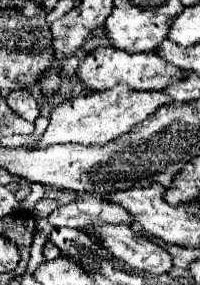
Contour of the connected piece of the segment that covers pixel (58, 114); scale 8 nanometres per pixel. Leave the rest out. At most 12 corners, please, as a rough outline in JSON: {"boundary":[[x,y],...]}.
{"boundary":[[131,86],[69,98],[35,146],[107,144],[157,108],[165,92]]}

